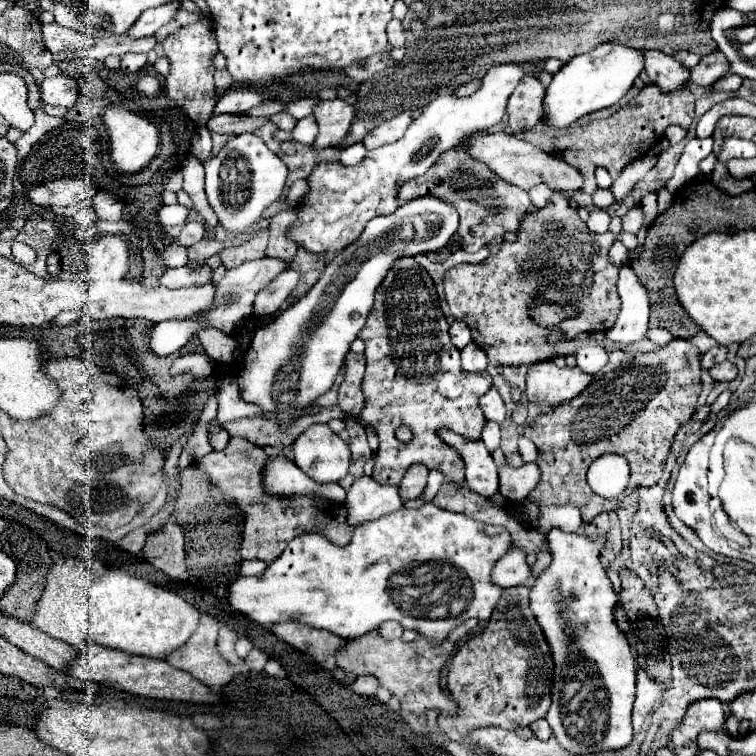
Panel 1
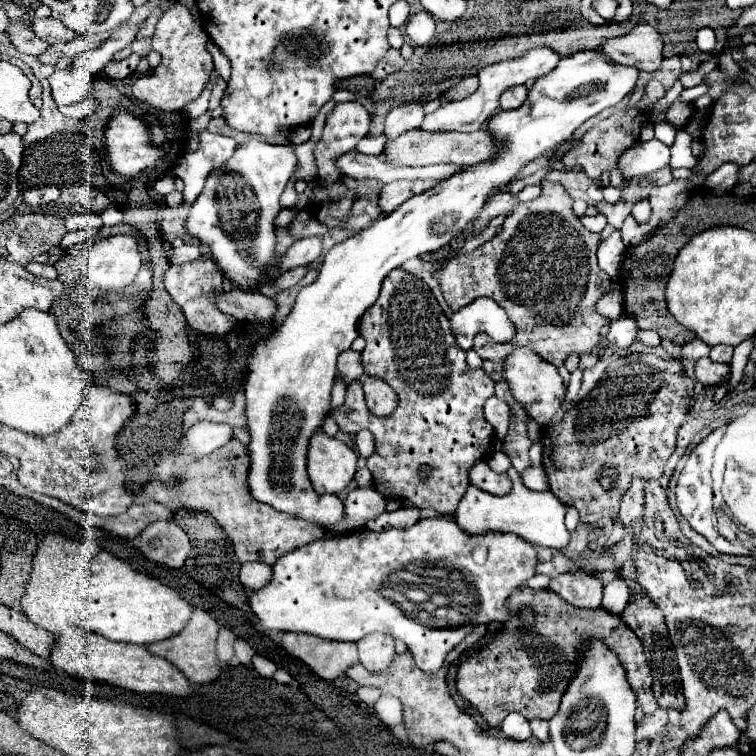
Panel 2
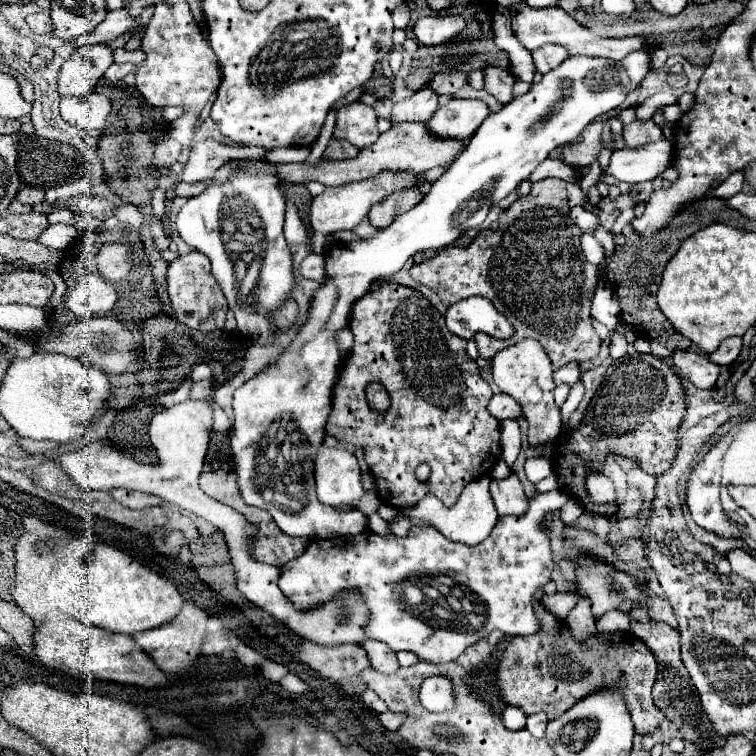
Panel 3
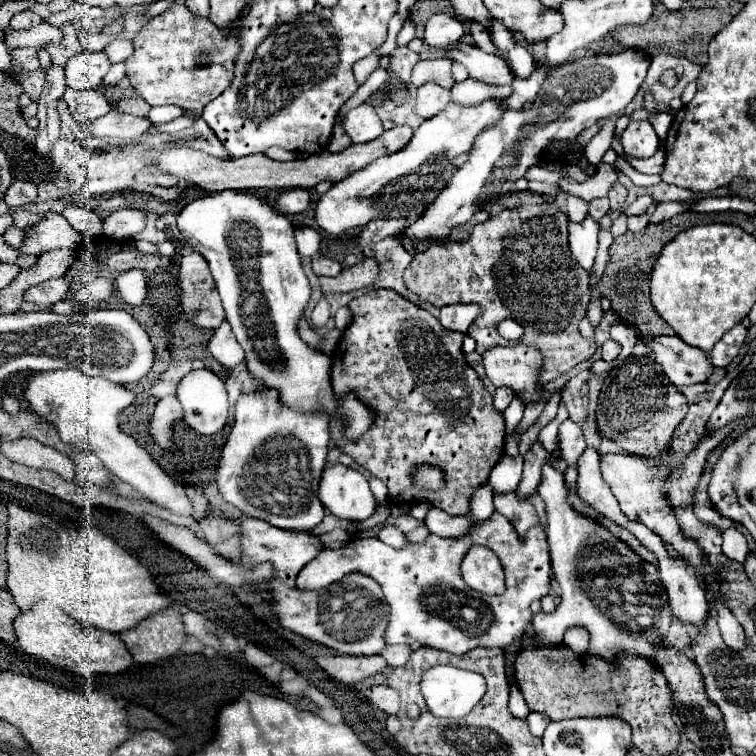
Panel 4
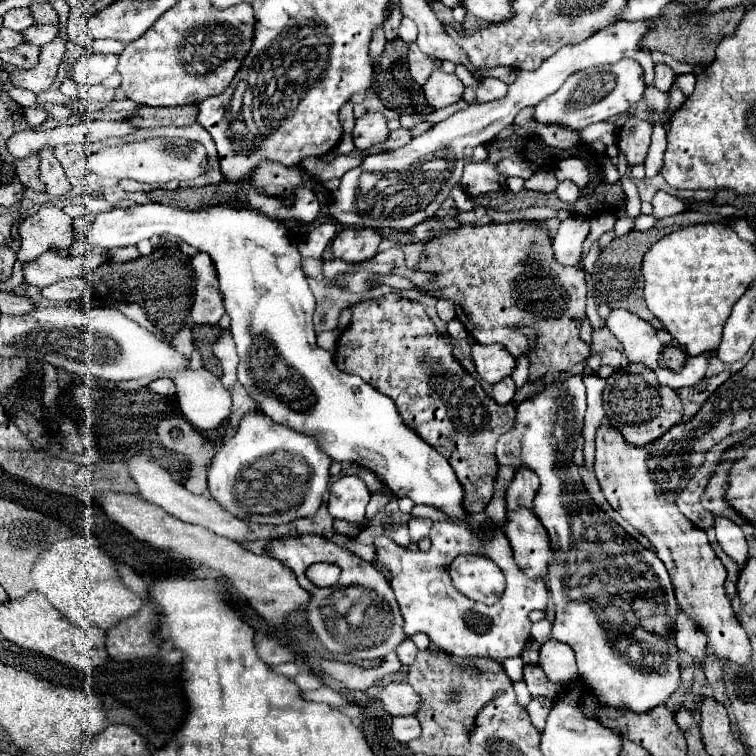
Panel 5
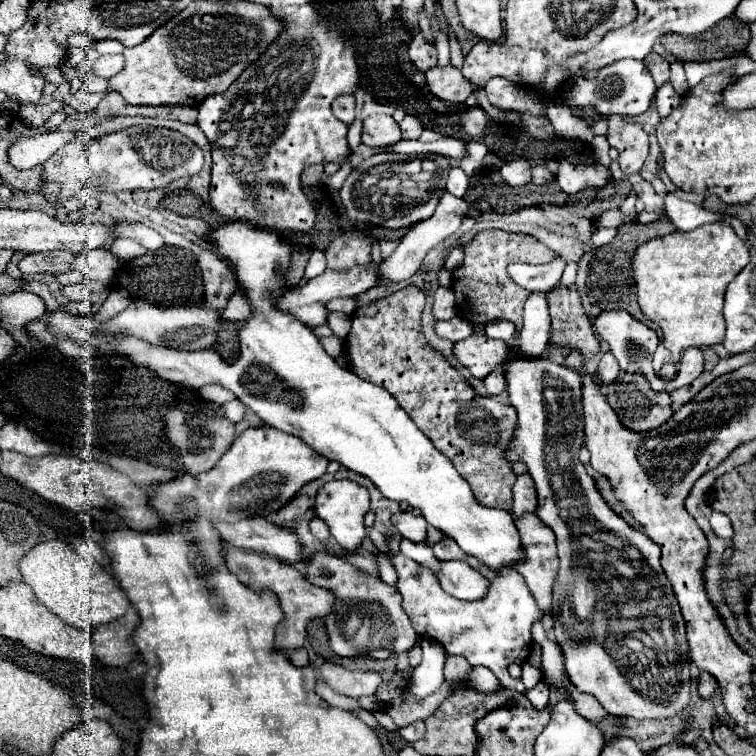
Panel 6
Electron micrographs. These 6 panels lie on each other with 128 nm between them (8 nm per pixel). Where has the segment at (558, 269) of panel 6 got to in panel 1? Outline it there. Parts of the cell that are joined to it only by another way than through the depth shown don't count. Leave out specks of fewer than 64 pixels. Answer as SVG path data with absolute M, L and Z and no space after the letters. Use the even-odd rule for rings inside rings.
M634 206L622 220L622 232L632 232L632 234L638 234L640 228L644 226L644 212L642 212L642 206ZM616 240L616 246L612 246L612 250L610 250L610 260L616 266L622 266L622 264L626 264L626 258L628 258L628 250L624 248L624 244L620 240Z

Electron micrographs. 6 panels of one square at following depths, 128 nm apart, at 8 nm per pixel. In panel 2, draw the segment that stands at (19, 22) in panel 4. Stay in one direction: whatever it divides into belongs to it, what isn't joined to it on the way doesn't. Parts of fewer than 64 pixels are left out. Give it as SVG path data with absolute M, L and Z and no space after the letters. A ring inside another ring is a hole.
M34 18L32 20L32 28L36 32L36 36L48 44L58 44L58 42L70 42L74 40L78 34L72 32L70 28L66 28L60 20L56 18Z

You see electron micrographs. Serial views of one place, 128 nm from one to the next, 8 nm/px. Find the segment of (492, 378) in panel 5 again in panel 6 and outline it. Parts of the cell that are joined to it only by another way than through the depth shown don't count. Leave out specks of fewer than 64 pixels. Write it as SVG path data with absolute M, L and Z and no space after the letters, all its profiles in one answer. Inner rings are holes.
M472 334L454 346L454 356L464 364L476 378L484 380L494 368L502 366L508 356L504 340L492 340L484 334Z

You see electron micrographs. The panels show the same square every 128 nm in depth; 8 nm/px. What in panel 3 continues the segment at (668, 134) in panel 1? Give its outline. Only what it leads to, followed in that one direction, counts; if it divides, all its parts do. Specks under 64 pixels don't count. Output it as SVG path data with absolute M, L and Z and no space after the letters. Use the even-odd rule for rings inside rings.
M634 120L630 124L624 126L624 140L626 140L626 146L640 146L640 144L646 144L646 142L656 142L664 138L664 134L660 134L660 128L648 120L648 122L640 122L640 120Z

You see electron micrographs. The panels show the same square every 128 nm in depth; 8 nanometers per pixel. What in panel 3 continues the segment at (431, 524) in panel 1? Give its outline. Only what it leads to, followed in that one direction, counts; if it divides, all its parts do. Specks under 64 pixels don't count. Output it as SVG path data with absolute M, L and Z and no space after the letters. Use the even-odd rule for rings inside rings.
M528 458L526 466L524 466L524 472L526 472L526 478L532 484L536 484L538 480L550 476L554 470L552 470L550 460L546 460L546 458ZM560 490L534 492L530 506L522 516L502 516L492 534L476 544L466 546L448 540L434 526L412 526L406 538L380 536L374 532L362 532L358 536L338 536L326 540L314 540L308 550L280 568L278 586L284 596L296 606L296 610L318 608L338 596L342 590L360 590L370 620L366 624L366 636L386 642L392 650L408 650L422 662L442 664L456 660L468 646L484 638L492 630L500 630L510 636L528 636L540 630L540 620L532 610L532 596L536 588L544 586L554 570L550 552L550 538L540 528L540 520L548 508L562 508L568 502Z

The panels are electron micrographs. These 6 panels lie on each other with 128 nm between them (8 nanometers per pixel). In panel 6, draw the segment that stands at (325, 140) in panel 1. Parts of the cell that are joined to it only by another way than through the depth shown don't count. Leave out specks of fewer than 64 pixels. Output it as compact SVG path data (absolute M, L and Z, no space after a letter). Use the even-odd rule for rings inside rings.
M370 114L362 126L362 144L370 148L382 148L400 142L400 126L388 114Z

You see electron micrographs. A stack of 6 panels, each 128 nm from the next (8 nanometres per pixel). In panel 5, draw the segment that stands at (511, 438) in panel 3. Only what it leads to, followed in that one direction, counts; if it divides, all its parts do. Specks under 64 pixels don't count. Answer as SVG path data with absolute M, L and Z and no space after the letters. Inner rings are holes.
M526 356L518 358L518 366L516 366L516 372L512 374L512 378L514 378L518 390L526 384L526 378L528 378L528 358Z

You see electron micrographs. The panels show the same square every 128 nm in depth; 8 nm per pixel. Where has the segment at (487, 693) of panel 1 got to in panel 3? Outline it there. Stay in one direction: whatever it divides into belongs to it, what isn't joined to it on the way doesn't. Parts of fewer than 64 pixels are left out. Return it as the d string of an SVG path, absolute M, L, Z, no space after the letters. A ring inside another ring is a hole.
M534 598L532 606L540 616L542 630L536 636L514 636L500 652L496 674L490 680L500 702L522 708L526 716L546 712L546 716L554 720L584 696L612 684L612 688L618 688L624 694L636 732L642 736L652 734L664 720L664 714L652 702L650 690L656 682L658 666L648 646L630 632L594 634L586 640L578 640L570 634L568 624L552 616L540 600Z

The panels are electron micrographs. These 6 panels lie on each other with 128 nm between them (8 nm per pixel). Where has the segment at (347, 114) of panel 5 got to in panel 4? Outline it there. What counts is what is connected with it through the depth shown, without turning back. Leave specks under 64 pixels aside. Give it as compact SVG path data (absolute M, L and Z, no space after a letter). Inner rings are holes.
M336 124L334 130L332 130L332 136L330 136L330 142L328 142L328 150L332 150L332 152L340 152L342 148L348 148L350 144L352 144L352 140L344 134L342 126Z

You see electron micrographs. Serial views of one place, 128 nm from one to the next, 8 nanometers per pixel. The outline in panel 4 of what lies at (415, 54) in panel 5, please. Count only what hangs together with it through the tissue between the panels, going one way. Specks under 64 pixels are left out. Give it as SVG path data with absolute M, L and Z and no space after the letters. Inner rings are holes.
M444 58L420 60L412 70L412 84L422 86L426 82L436 82L442 88L452 88L456 84L452 78L452 62Z

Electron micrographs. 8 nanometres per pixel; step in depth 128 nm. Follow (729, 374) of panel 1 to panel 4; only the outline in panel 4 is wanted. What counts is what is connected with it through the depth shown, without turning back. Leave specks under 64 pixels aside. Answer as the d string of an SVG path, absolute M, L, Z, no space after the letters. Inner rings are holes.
M678 336L654 338L650 348L652 356L656 358L656 362L664 366L664 372L668 374L674 386L702 384L710 378L714 370L706 352L692 348Z

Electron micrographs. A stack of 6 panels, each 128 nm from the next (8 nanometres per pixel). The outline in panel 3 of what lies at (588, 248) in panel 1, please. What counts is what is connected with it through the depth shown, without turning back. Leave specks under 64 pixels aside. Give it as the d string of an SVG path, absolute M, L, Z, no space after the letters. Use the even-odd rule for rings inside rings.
M546 178L534 182L532 192L528 196L520 196L508 210L500 214L498 224L500 226L496 232L482 230L468 248L448 246L438 256L422 264L414 264L410 270L412 278L416 282L430 286L446 306L470 296L484 296L504 316L508 316L508 320L512 320L512 326L516 328L516 336L512 336L512 340L492 340L484 334L474 336L482 358L492 358L496 352L512 346L514 342L520 342L522 338L538 340L544 346L546 354L550 356L554 370L566 366L568 362L584 362L596 358L600 350L600 338L592 328L590 304L592 304L594 290L598 286L598 268L584 258L580 246L582 230L570 220L566 182L558 178Z

